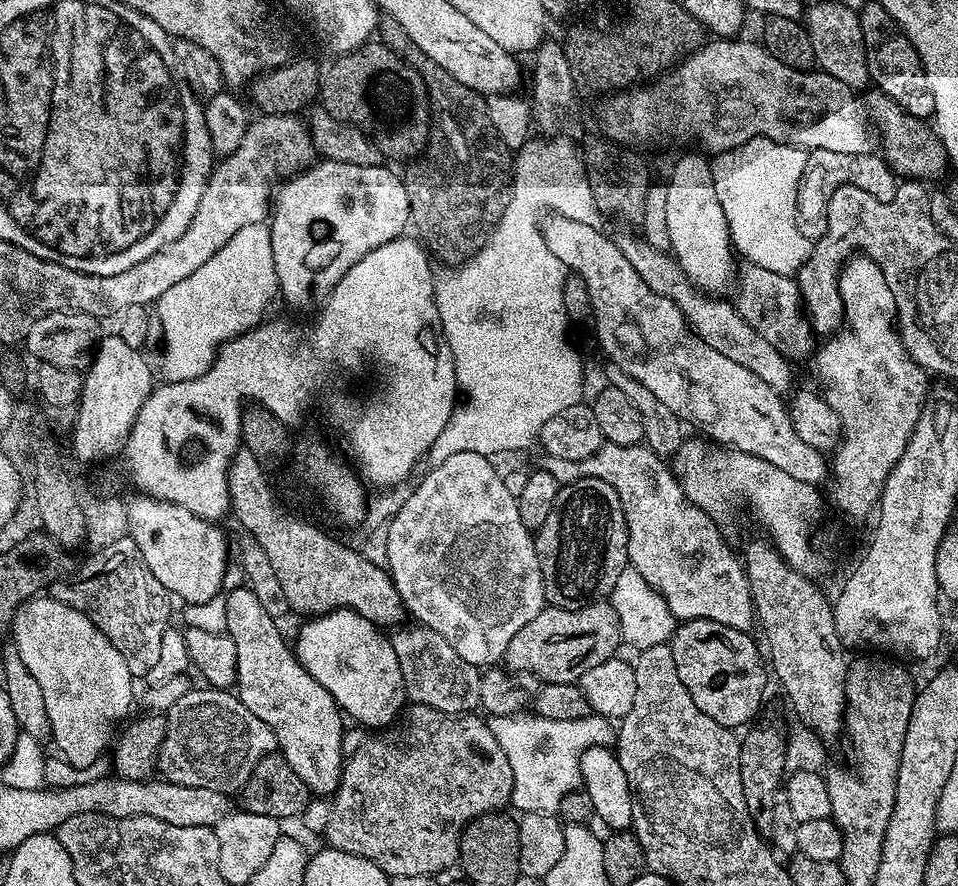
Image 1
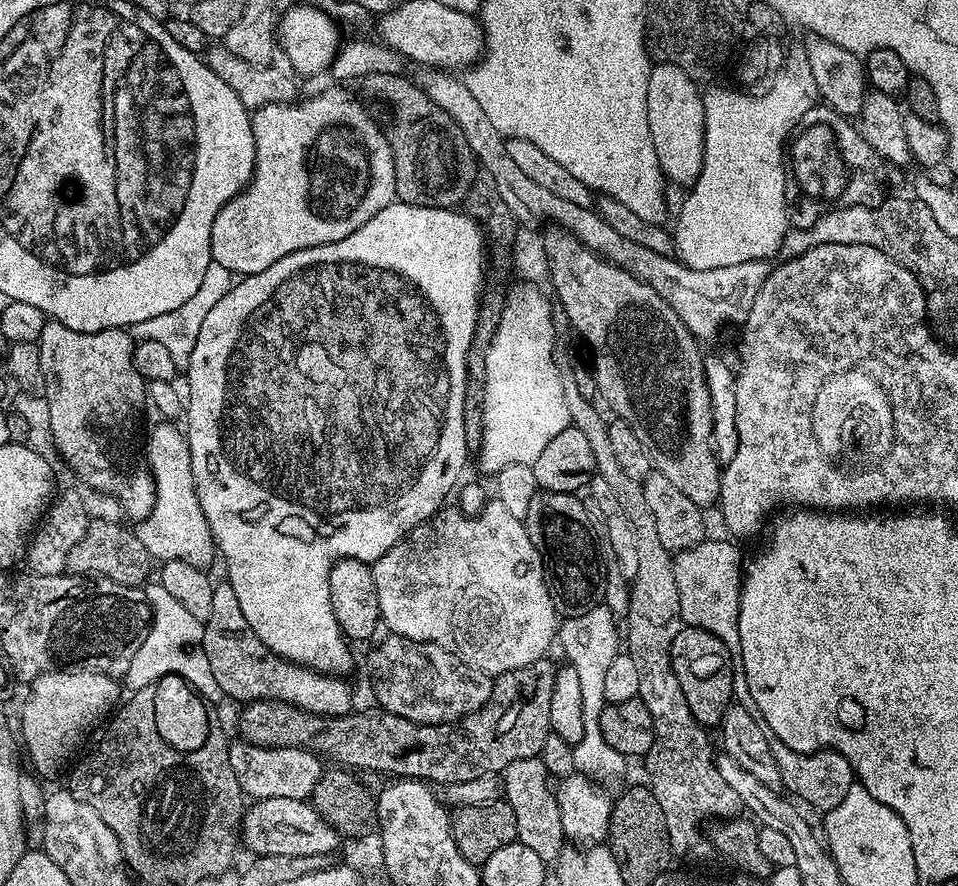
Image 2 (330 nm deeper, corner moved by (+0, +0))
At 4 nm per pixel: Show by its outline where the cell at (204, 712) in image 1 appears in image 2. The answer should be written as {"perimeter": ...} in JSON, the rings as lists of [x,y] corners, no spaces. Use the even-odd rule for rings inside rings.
{"perimeter":[[[232,742],[228,745],[230,766],[234,766],[238,786],[244,791],[245,797],[253,801],[266,798],[308,800],[326,771],[325,765],[320,765],[323,764],[321,757],[304,748],[263,748],[257,744],[239,743]]]}

